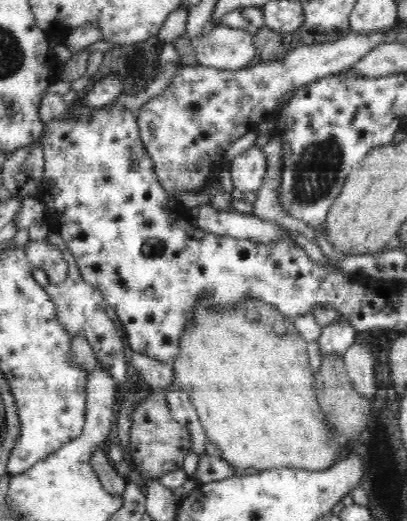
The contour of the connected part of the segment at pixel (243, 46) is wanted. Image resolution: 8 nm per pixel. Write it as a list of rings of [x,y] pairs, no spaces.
[[[215,24],[210,32],[193,42],[195,59],[201,65],[220,69],[221,72],[246,67],[256,57],[253,38],[244,30]]]

